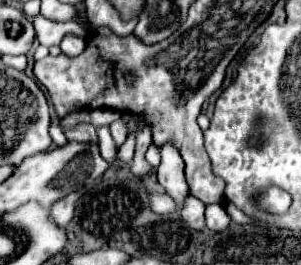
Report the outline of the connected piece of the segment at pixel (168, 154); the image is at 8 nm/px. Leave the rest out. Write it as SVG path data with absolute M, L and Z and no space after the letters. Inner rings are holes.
M162 146L160 156L162 156L162 162L158 166L158 182L162 184L166 194L172 196L178 210L182 210L184 200L190 196L190 188L184 176L184 162L178 150L174 150L172 146Z

